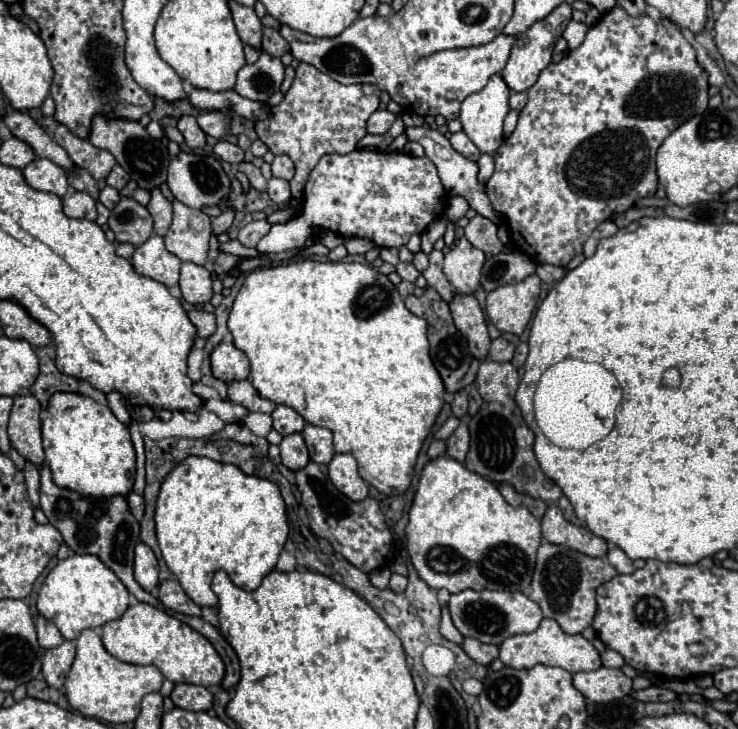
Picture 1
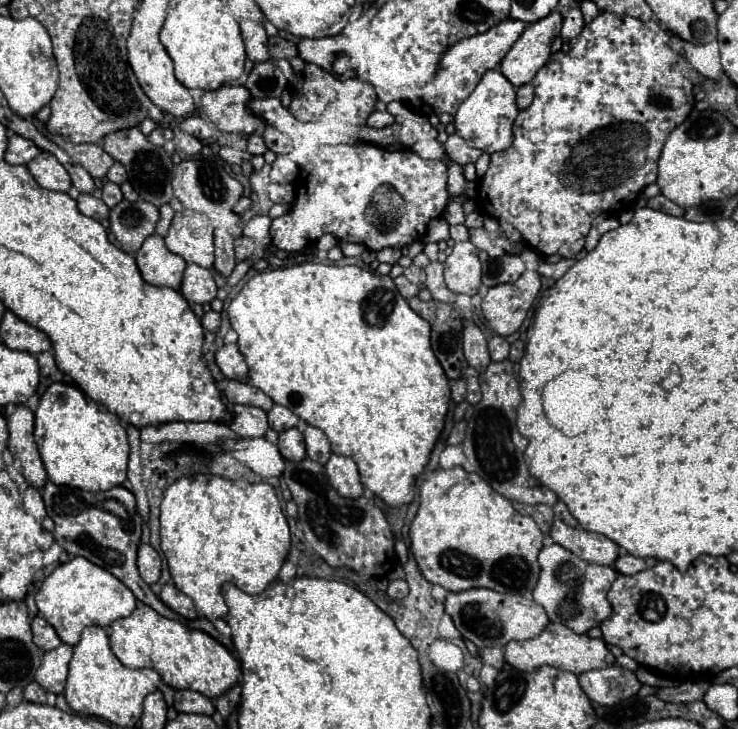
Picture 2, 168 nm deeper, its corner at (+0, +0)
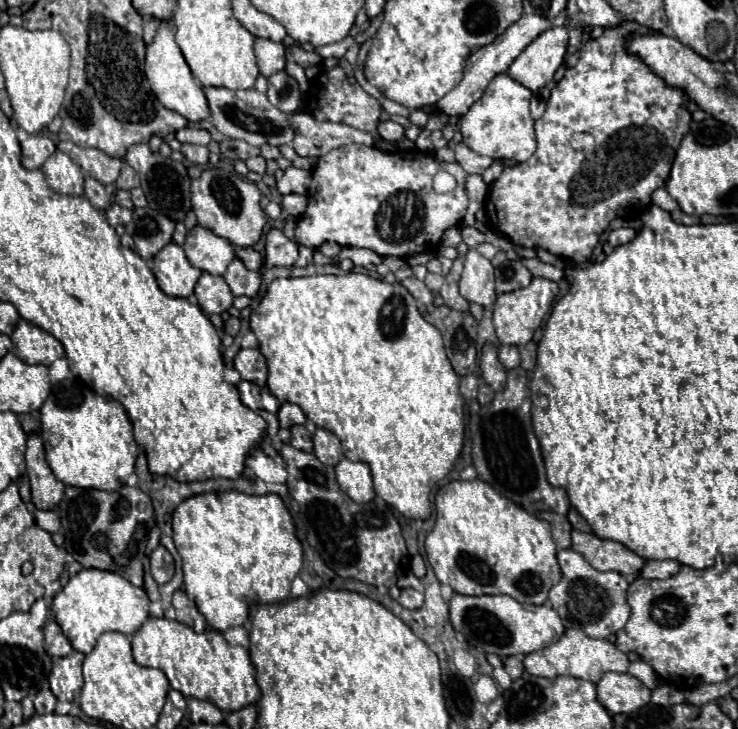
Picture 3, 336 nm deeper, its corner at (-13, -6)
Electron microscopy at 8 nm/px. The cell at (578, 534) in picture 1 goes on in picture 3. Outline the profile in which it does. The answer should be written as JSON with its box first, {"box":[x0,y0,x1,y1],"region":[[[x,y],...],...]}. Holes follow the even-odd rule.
{"box":[572,531,646,575],"region":[[[572,531],[572,549],[578,551],[598,571],[618,571],[620,575],[638,575],[646,561],[616,541],[606,541],[594,533]]]}

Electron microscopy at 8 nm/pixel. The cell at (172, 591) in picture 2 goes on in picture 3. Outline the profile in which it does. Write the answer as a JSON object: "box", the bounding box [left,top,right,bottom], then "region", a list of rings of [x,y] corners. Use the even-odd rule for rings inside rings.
{"box":[172,589,206,633],"region":[[[178,589],[174,593],[172,605],[176,609],[176,621],[178,623],[192,627],[196,633],[204,633],[206,631],[206,619],[204,619],[204,615],[200,615],[200,611],[196,609],[196,605],[186,597],[186,593],[182,589]]]}

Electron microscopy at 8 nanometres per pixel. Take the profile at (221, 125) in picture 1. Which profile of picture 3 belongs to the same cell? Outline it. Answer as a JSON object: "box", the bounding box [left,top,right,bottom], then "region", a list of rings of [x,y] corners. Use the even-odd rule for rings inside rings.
{"box":[176,127,210,145],"region":[[[186,127],[176,133],[176,139],[180,143],[192,143],[192,145],[208,145],[210,143],[210,133],[198,127]]]}

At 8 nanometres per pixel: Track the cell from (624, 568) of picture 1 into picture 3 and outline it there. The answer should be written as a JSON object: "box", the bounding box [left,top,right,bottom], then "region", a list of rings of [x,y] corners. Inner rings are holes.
{"box":[642,561,680,579],"region":[[[648,561],[646,567],[642,569],[642,577],[646,579],[666,579],[672,577],[680,571],[680,563],[678,561]]]}

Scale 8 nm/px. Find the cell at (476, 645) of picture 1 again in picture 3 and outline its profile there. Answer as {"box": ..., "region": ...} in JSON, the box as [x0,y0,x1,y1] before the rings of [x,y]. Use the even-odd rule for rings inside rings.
{"box":[504,657,524,679],"region":[[[506,657],[504,659],[504,669],[506,673],[512,677],[512,679],[518,679],[524,671],[524,665],[522,665],[522,659],[520,657]]]}

